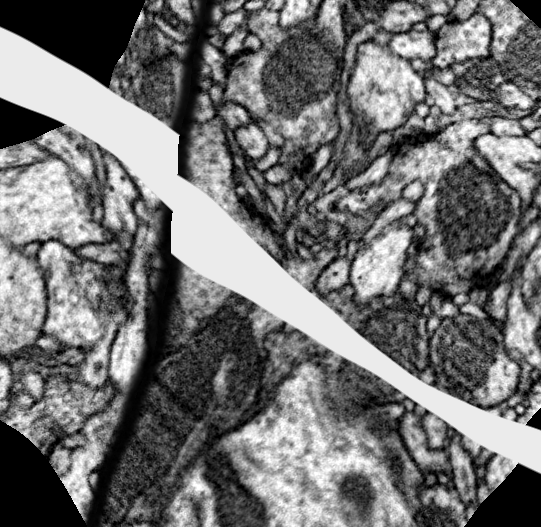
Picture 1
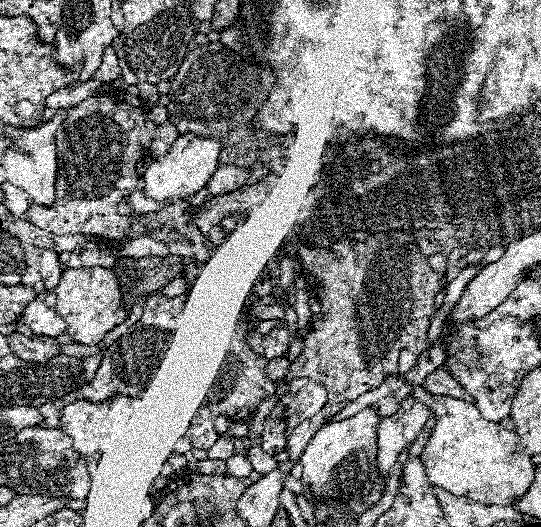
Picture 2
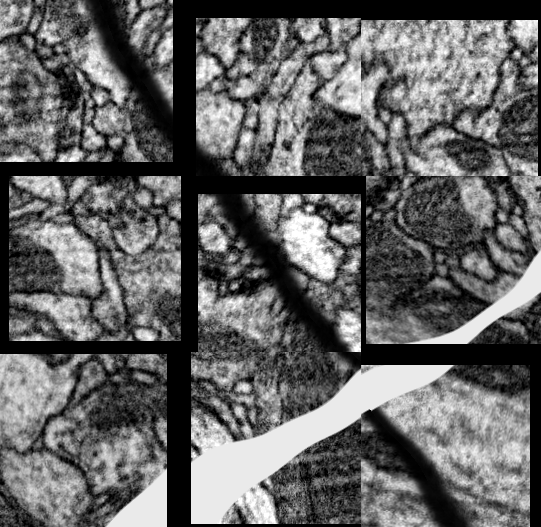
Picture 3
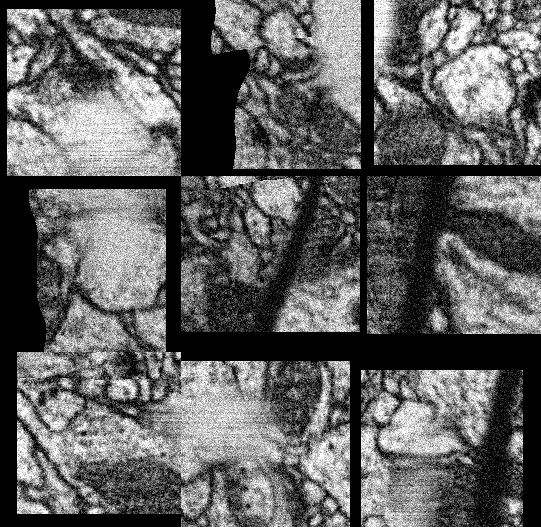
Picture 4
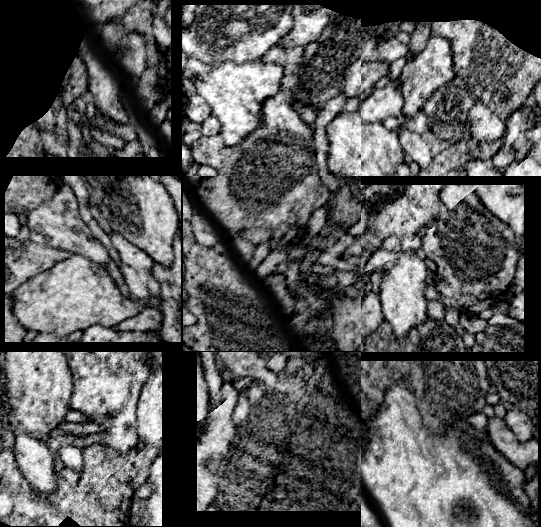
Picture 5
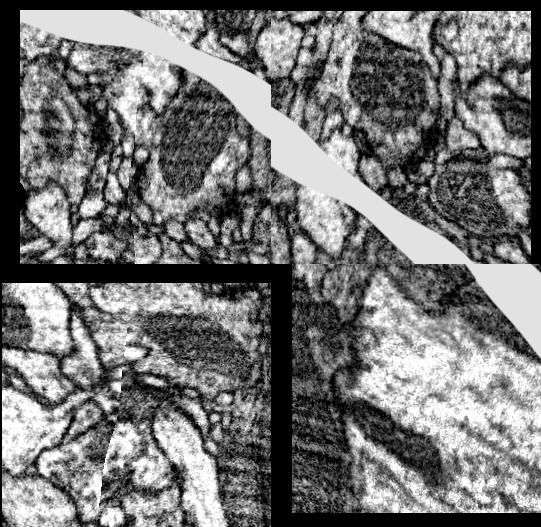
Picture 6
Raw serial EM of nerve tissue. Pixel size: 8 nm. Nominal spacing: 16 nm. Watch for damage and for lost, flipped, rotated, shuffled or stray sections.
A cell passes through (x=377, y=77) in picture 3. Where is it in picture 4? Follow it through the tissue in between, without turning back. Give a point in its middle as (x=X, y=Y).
(x=406, y=437)

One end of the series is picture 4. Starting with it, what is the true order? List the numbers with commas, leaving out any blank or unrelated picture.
4, 1, 5, 2, 6, 3

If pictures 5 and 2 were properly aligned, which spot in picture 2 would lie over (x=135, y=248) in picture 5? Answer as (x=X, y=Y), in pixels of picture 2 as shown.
(x=381, y=441)

